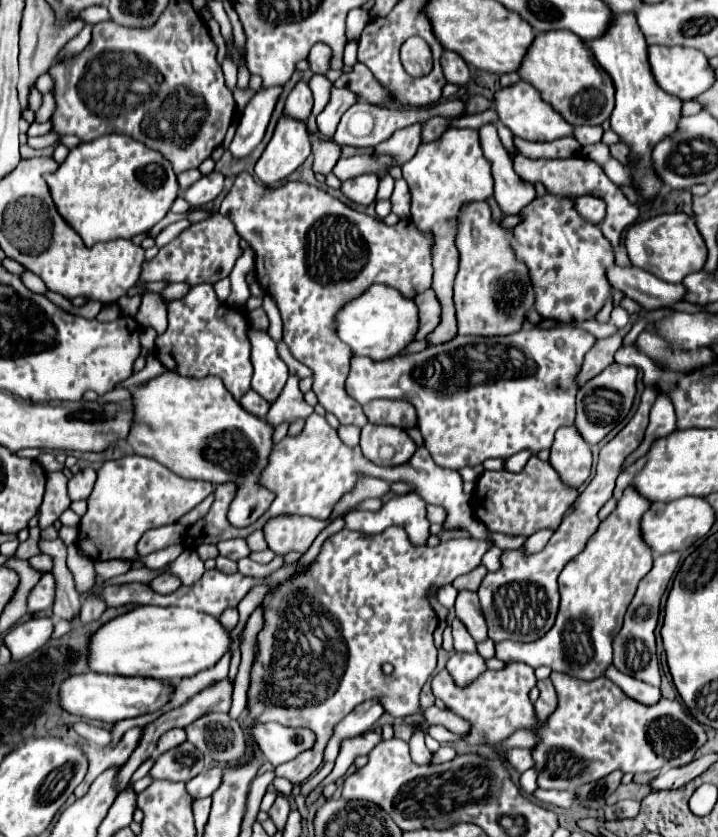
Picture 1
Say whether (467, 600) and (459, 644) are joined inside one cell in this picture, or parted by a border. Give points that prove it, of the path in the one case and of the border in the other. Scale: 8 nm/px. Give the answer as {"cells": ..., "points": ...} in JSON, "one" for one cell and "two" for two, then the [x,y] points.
{"cells":"two","points":[[456,617],[458,617],[459,622],[462,622],[463,626],[465,626],[465,628],[470,632],[470,635],[473,637],[473,640],[477,642]]}

